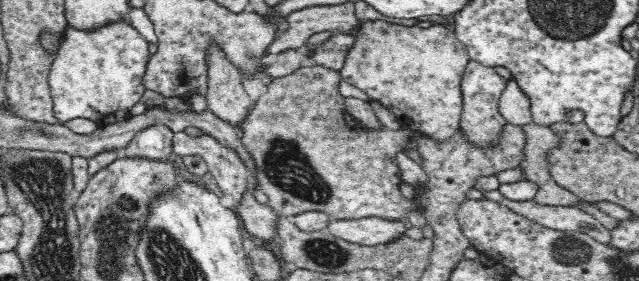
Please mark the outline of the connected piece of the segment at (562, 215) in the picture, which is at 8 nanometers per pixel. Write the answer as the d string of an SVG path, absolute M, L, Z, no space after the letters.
M499 190L485 191L488 199L505 205L515 213L522 215L544 227L558 231L579 231L587 233L596 241L609 244L610 230L602 226L598 220L575 208L564 206L547 206L530 201L510 201L500 195Z

